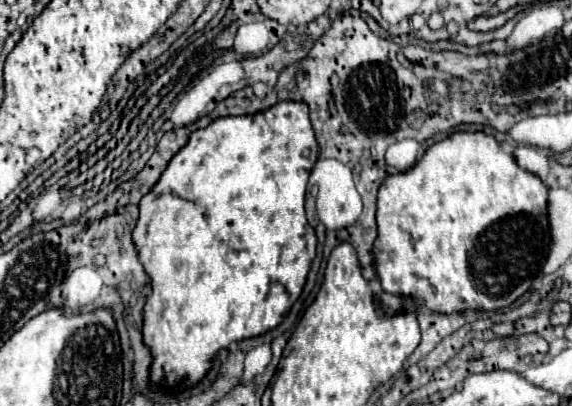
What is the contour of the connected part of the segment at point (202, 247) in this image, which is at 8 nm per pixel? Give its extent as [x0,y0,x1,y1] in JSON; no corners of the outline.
[133,100,319,386]

